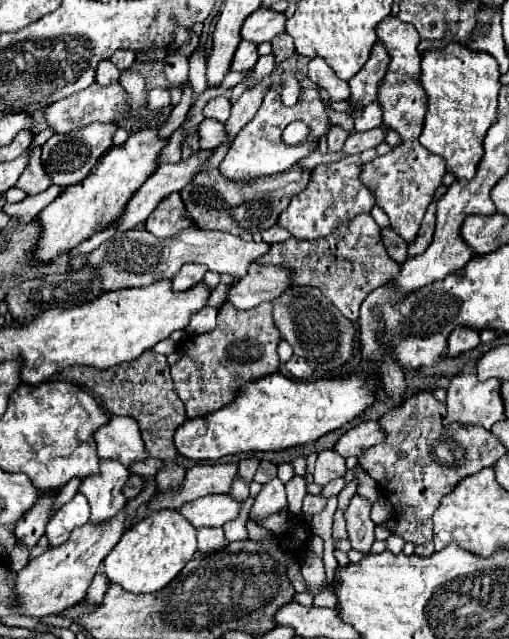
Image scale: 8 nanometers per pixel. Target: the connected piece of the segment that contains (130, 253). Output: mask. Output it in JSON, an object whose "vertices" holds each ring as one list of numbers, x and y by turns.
{"vertices":[[198,227,186,229,184,233,160,241,148,231,122,231,114,239,102,243,88,257,88,263,96,267,96,273,102,277,106,291,124,289,124,287,144,287,160,279,172,279,184,263,202,263,210,271,230,273,232,277,244,277,250,263,260,259,270,251,270,243,242,241,236,235,220,231,204,231]]}

